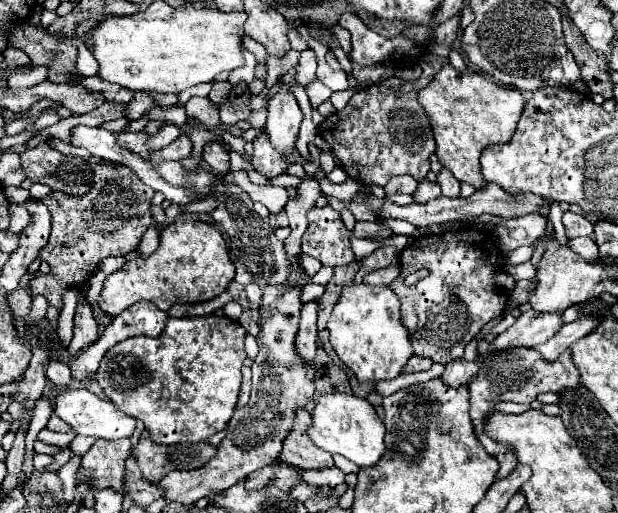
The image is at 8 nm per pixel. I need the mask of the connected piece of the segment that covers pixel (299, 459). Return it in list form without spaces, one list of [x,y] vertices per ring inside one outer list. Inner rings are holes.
[[[297,407],[295,425],[285,437],[283,449],[277,461],[297,465],[301,469],[323,469],[333,465],[331,455],[321,451],[317,445],[313,445],[313,441],[309,441],[309,435],[305,433],[305,429],[309,427],[309,421],[311,421],[309,411],[305,407]]]

